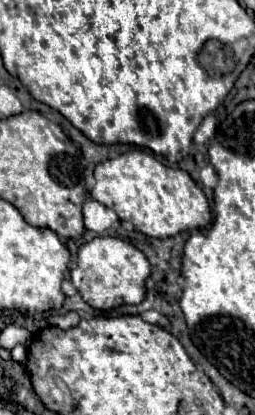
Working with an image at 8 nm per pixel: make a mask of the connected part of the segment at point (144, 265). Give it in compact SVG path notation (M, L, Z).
M96 236L78 248L76 264L78 266L70 272L70 280L92 308L108 312L122 304L140 304L144 300L144 282L150 276L150 262L130 242L112 236Z

